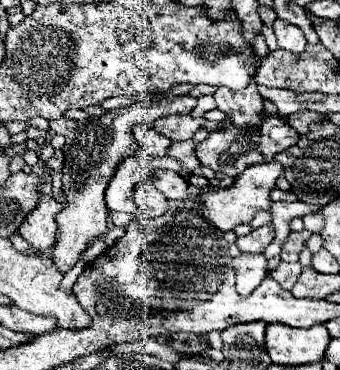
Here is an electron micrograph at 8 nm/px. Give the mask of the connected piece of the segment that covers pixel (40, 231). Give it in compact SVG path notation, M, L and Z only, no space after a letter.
M39 193L37 207L33 209L31 215L27 215L23 225L19 227L21 237L37 251L51 249L57 237L55 217L59 211L61 211L61 205L53 197Z

